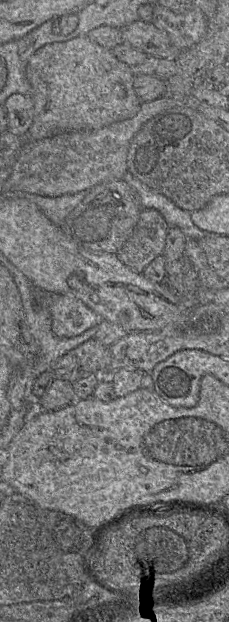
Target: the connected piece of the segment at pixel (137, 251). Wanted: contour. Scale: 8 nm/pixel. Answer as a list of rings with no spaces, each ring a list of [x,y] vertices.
[[[142,209],[132,235],[117,254],[133,271],[142,274],[157,256],[163,255],[169,225],[157,210]]]

